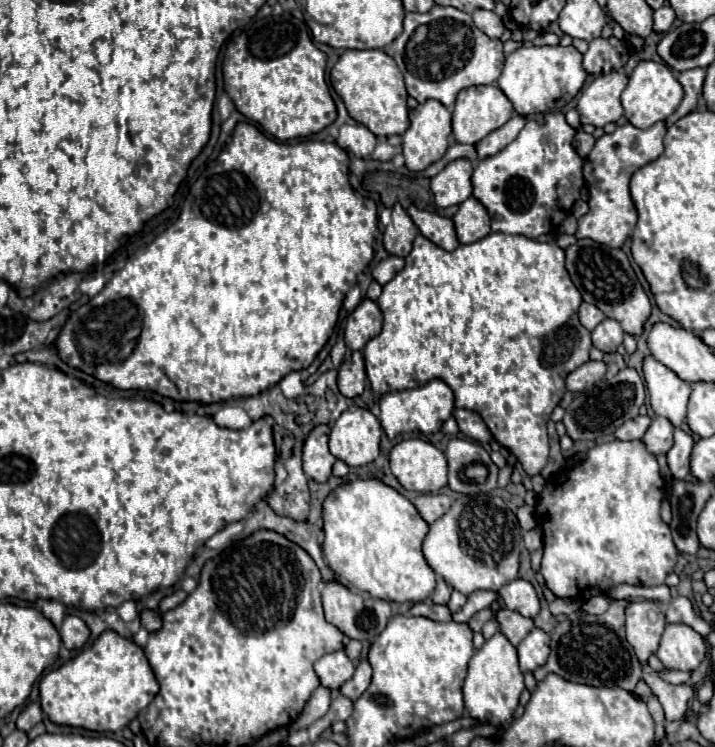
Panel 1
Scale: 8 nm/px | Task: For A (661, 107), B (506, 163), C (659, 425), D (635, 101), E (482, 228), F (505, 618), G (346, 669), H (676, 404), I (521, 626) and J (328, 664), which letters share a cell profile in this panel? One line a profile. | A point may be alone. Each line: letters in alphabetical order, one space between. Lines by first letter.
A D
B
C
E
F I
G J
H

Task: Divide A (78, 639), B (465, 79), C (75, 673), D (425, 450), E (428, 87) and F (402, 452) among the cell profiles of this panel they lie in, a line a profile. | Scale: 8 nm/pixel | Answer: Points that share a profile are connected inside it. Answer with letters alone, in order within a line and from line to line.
A
B E
C
D F

